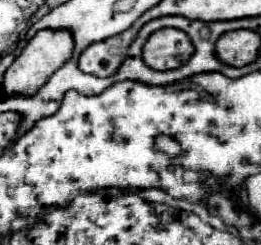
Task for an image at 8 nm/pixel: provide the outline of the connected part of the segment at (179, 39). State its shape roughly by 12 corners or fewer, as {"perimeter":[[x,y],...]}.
{"perimeter":[[159,29],[143,45],[155,71],[181,67],[193,43],[179,29]]}

